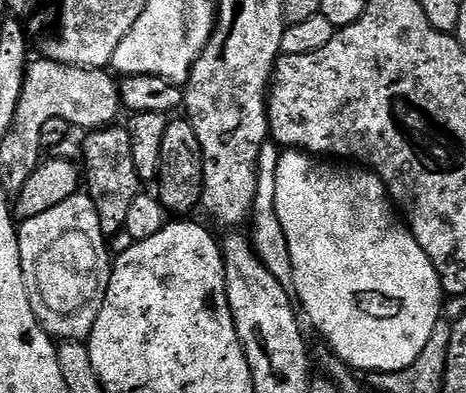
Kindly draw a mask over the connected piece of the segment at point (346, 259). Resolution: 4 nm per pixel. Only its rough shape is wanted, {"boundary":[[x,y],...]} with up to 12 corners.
{"boundary":[[285,149],[291,289],[331,353],[418,360],[446,295],[382,179]]}

